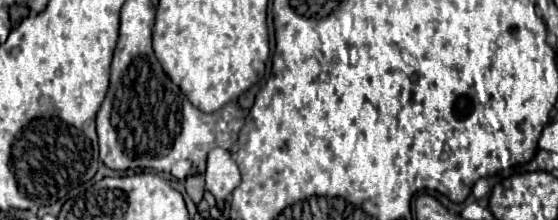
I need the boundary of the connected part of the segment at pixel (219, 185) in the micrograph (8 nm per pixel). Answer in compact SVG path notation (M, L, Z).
M214 148L208 154L208 168L204 176L206 190L212 192L216 200L224 200L240 184L240 170L232 156L222 148Z

